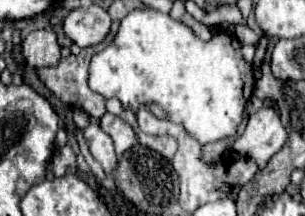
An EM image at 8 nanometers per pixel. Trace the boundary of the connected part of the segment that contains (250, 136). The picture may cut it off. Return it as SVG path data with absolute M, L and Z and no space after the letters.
M262 107L254 115L250 115L248 127L234 143L234 149L242 155L256 159L258 165L264 167L266 161L270 161L270 157L278 153L284 143L286 129L282 127L278 113L272 107Z

